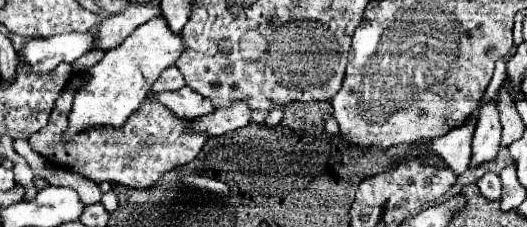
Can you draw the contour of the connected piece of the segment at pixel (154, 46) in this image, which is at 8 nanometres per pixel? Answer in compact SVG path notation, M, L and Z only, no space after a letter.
M165 17L151 19L137 27L137 31L133 31L119 47L105 51L105 57L89 71L91 79L75 95L73 109L69 113L69 129L63 137L71 139L75 133L89 127L121 127L127 117L139 109L139 103L147 97L163 69L173 67L183 51L183 35L173 33Z

